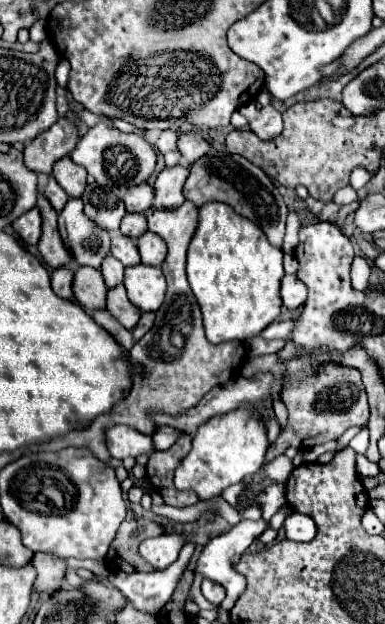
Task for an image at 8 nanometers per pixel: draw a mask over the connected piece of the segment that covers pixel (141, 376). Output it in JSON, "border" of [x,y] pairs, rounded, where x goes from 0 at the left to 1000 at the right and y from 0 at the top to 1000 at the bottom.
{"border":[[[481,322],[460,335],[403,335],[392,332],[382,341],[382,357],[387,370],[408,373],[439,396],[434,415],[423,418],[418,431],[434,447],[434,476],[423,492],[408,498],[408,511],[397,527],[361,543],[340,563],[335,575],[345,591],[345,620],[335,636],[314,646],[314,652],[294,652],[294,659],[278,665],[257,665],[231,688],[174,694],[174,716],[200,713],[200,716],[231,716],[262,739],[278,742],[288,731],[273,716],[273,694],[268,688],[288,681],[340,681],[366,694],[397,697],[403,694],[403,678],[387,678],[392,671],[382,668],[392,659],[429,659],[439,665],[470,665],[486,655],[496,655],[548,620],[564,620],[595,607],[605,607],[610,598],[621,598],[626,582],[642,569],[642,559],[631,556],[626,546],[600,546],[579,553],[553,553],[538,546],[527,518],[522,518],[522,498],[512,489],[512,479],[486,454],[481,441],[481,415],[486,415],[486,396],[491,386],[512,367],[517,357],[517,335],[496,325]]]}

